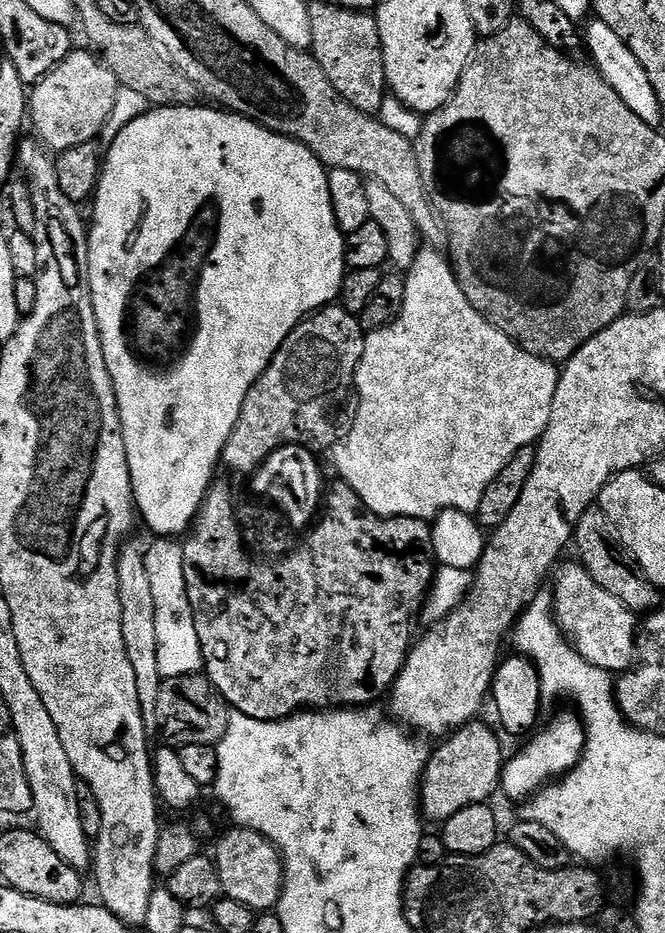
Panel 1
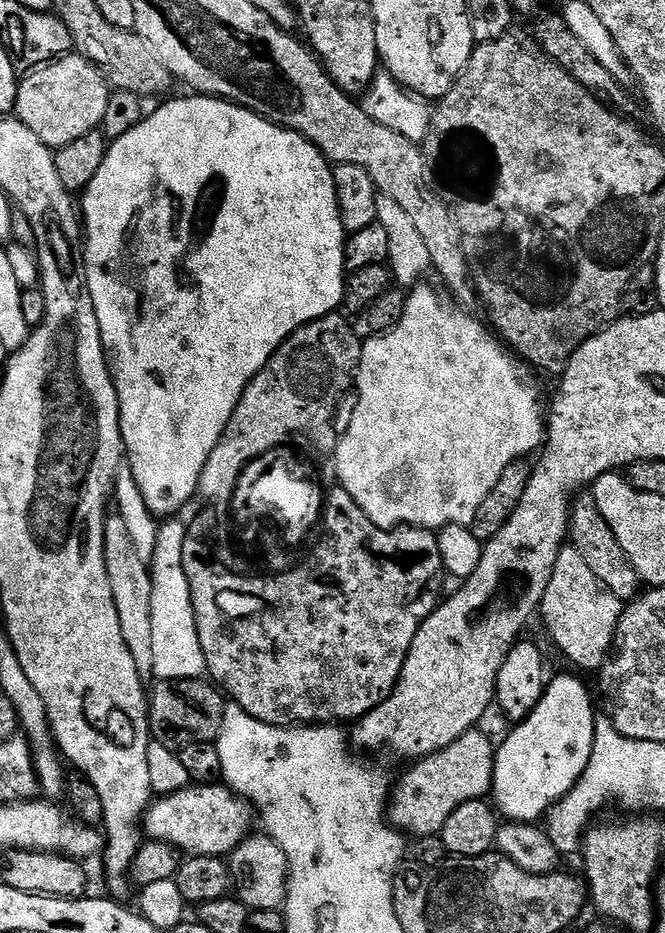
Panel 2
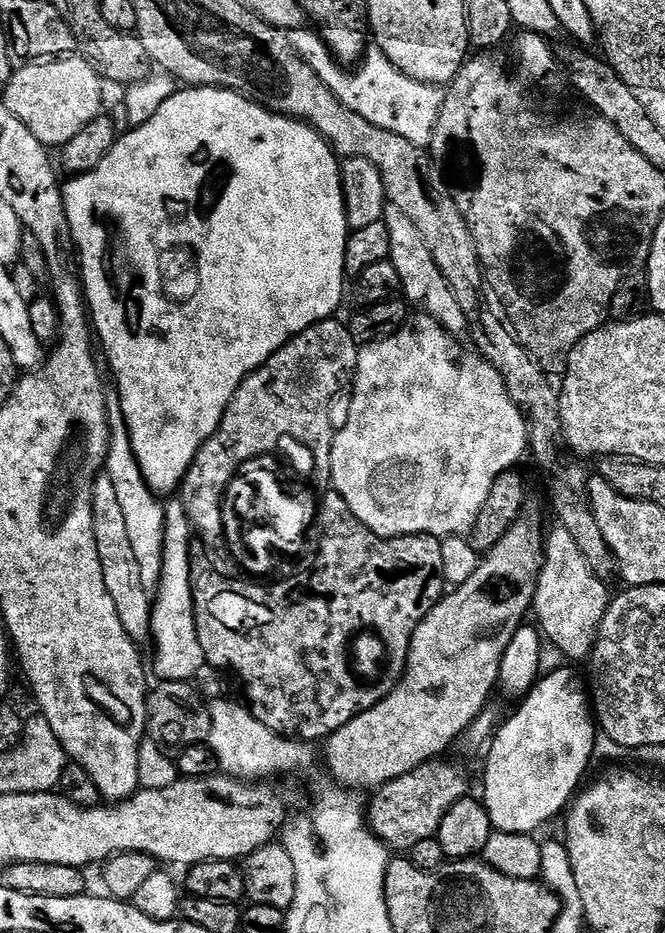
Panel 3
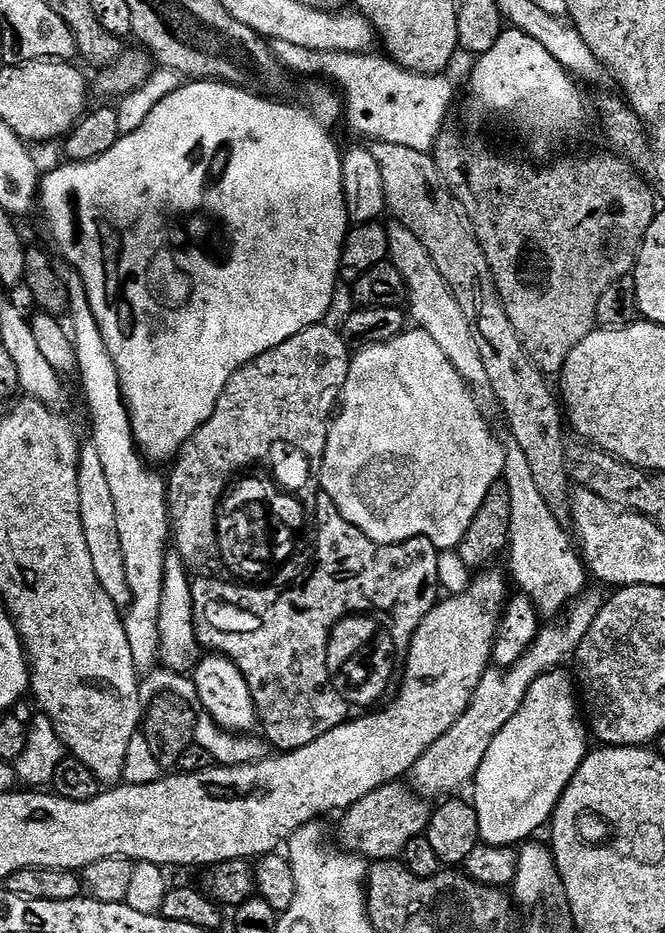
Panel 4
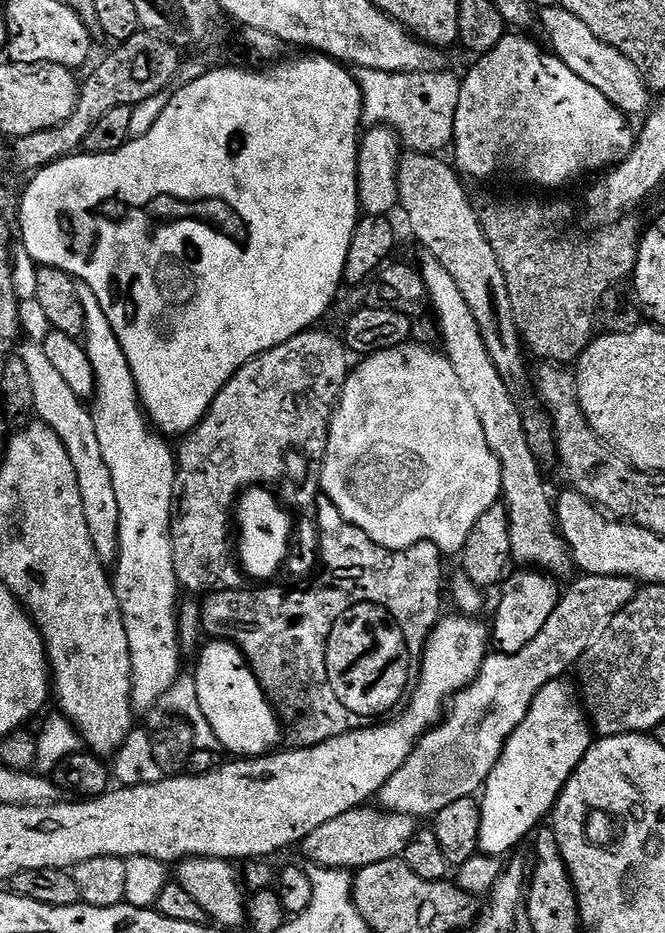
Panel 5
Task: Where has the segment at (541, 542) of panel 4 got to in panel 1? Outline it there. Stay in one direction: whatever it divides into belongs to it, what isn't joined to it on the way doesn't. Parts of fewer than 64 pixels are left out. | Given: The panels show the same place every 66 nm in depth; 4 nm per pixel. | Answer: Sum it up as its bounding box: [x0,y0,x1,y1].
[550,562,637,674]

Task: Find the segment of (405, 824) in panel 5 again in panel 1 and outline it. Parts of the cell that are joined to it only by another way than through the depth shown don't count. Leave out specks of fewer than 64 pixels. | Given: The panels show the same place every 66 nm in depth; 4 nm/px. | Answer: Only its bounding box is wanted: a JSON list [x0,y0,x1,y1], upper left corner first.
[419,720,504,822]

